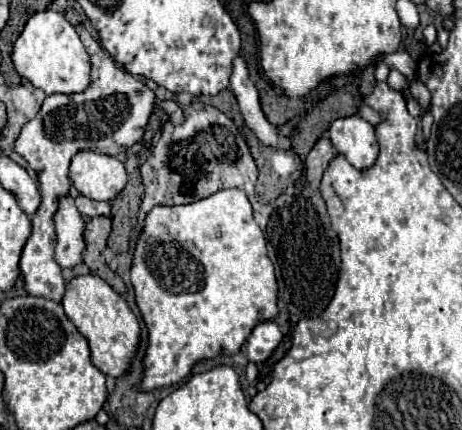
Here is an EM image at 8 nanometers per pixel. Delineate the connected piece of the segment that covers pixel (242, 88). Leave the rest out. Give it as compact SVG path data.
M237 56L233 60L229 88L233 90L233 94L239 102L239 110L243 114L247 128L251 128L263 144L273 146L277 142L277 128L273 124L269 124L269 120L263 116L263 110L259 104L259 92L253 86L253 82L249 80L249 72L247 72L245 60L241 56Z

